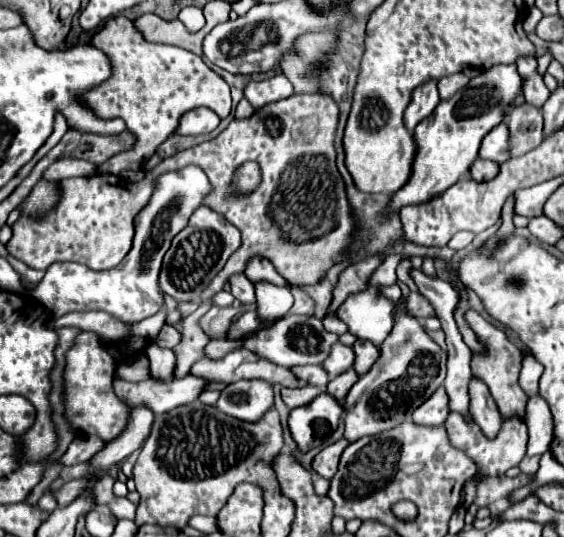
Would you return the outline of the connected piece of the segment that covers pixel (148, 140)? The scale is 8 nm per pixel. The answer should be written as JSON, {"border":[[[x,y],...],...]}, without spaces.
{"border":[[[117,16],[105,22],[91,40],[93,46],[109,54],[113,62],[113,76],[109,82],[99,84],[97,88],[85,94],[85,102],[99,114],[99,118],[121,118],[125,120],[129,132],[137,138],[136,147],[121,152],[97,168],[101,174],[119,176],[123,169],[138,170],[145,160],[149,160],[157,146],[165,142],[179,124],[179,118],[199,106],[211,108],[219,118],[225,118],[231,112],[231,94],[227,82],[215,74],[201,56],[195,56],[183,48],[169,44],[149,44],[135,30],[133,22]]]}

